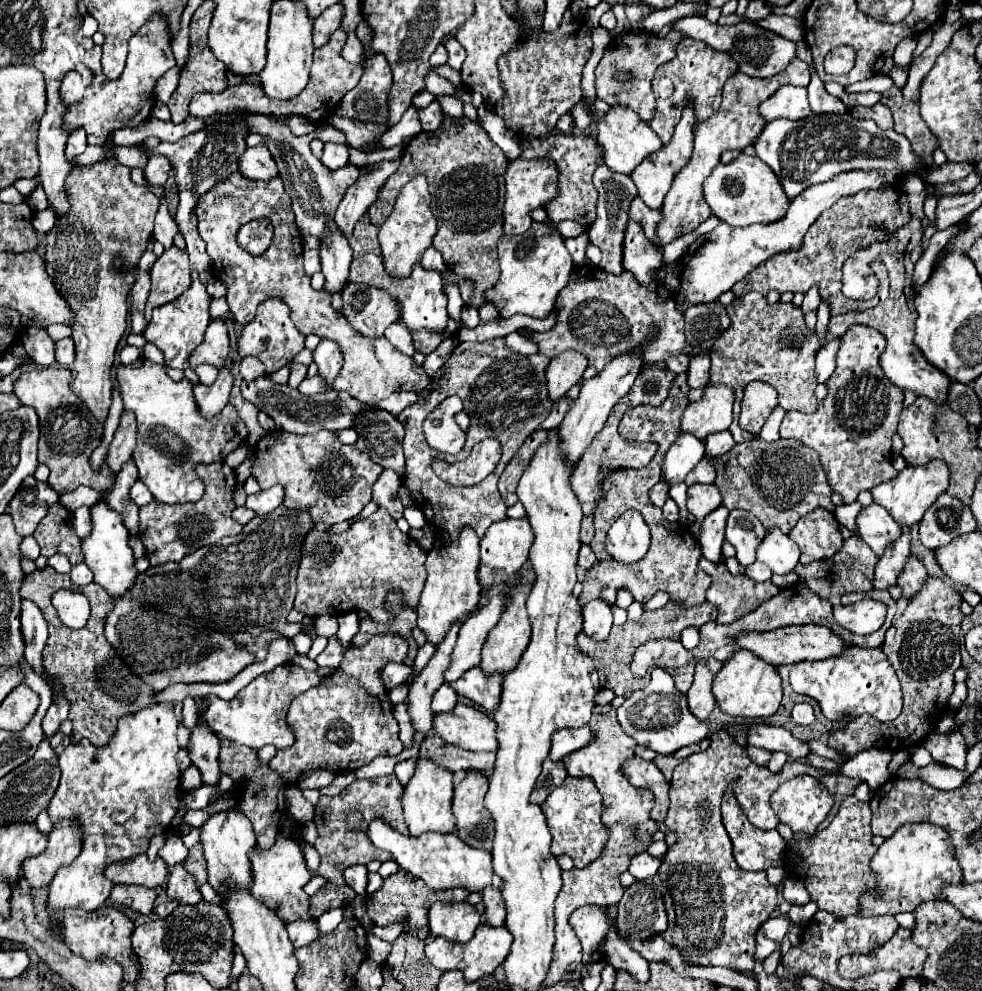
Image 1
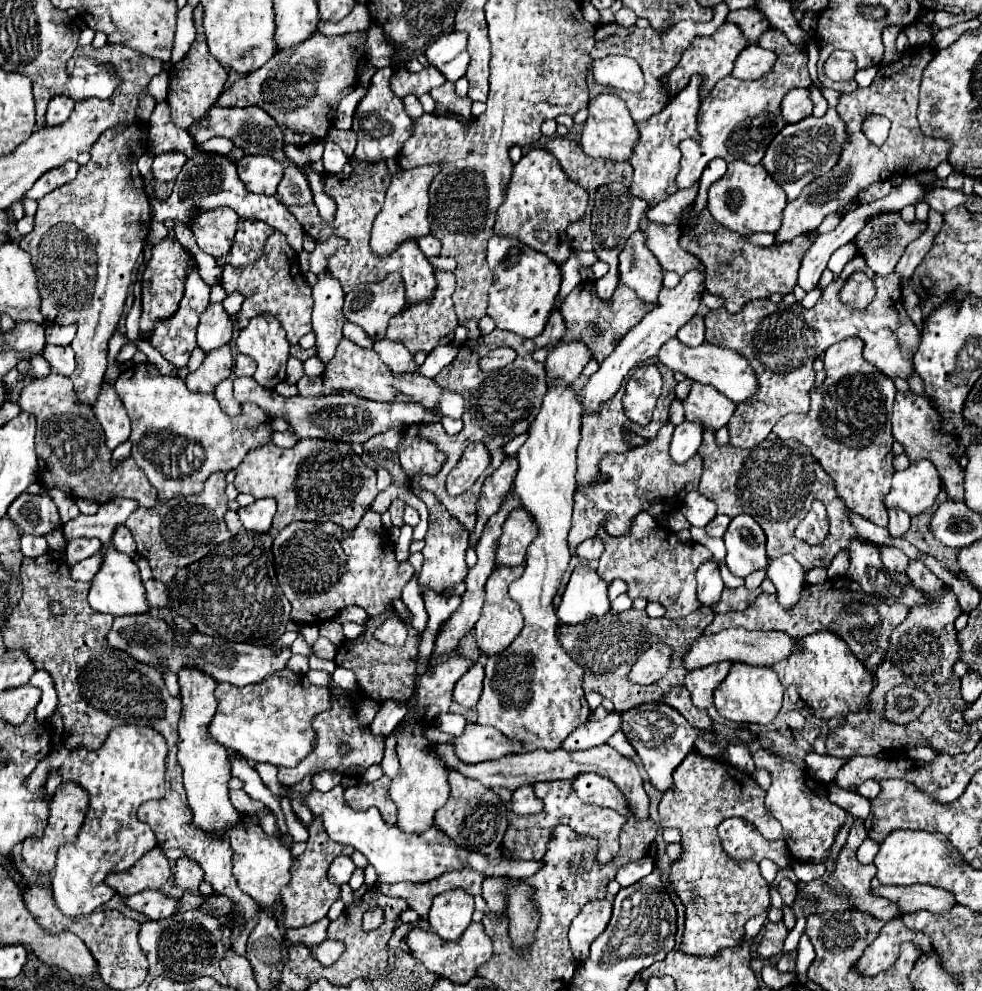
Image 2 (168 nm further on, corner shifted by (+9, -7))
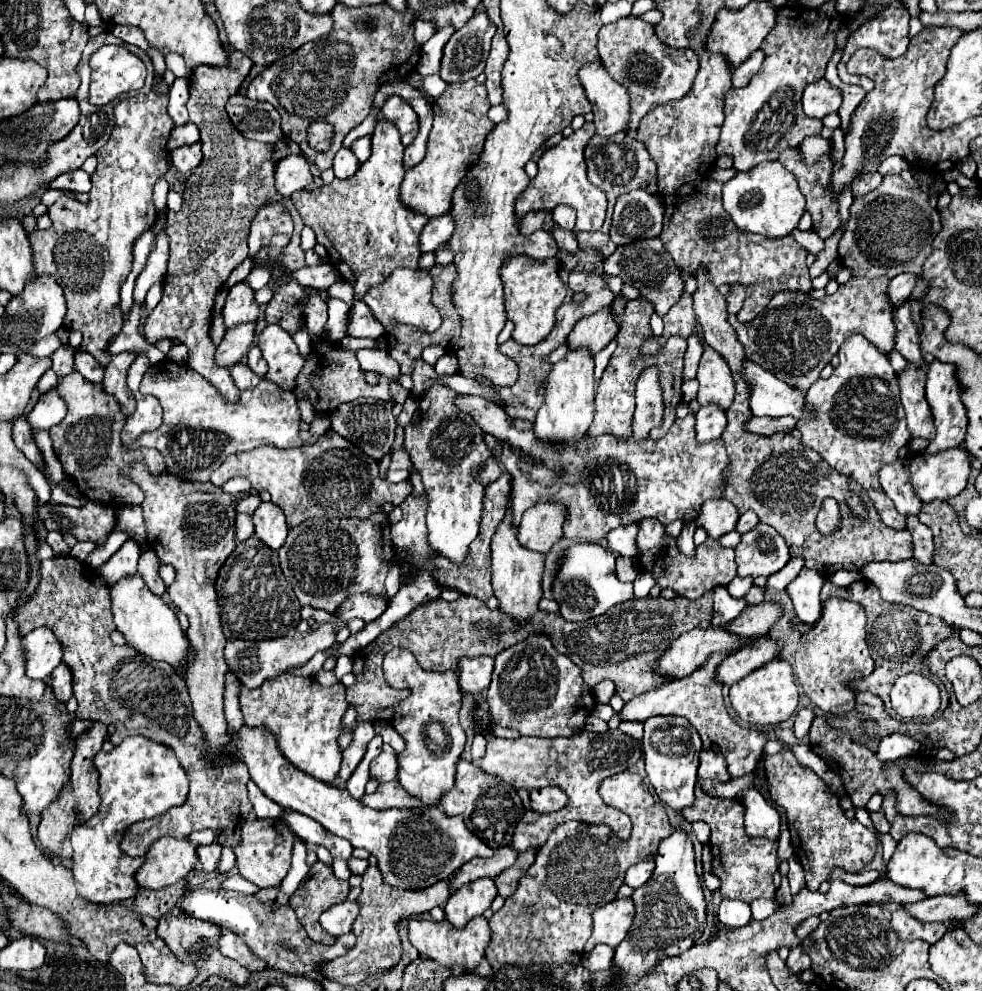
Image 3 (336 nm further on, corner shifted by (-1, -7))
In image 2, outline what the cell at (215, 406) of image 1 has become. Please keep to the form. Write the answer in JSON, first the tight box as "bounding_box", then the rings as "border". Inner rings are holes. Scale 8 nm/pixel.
{"bounding_box":[185,344,233,394],"border":[[[227,344],[227,346],[221,346],[219,350],[213,350],[211,354],[207,354],[207,358],[199,366],[199,370],[195,370],[193,374],[189,374],[185,378],[185,384],[191,392],[213,394],[215,386],[231,376],[231,366],[233,366],[233,358],[231,358],[231,348]]]}

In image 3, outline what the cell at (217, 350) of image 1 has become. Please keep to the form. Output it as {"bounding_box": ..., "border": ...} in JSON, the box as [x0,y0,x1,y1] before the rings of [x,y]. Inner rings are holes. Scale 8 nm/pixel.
{"bounding_box":[223,282,259,326],"border":[[[241,282],[229,290],[227,302],[223,306],[225,326],[237,326],[241,322],[255,322],[259,316],[259,304],[255,302],[255,290]]]}

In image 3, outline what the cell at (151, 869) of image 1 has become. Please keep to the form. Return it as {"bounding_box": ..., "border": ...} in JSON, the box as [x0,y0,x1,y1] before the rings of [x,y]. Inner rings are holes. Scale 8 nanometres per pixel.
{"bounding_box":[137,836,197,890],"border":[[[163,836],[147,852],[145,864],[137,872],[141,888],[159,890],[183,880],[197,866],[197,846],[189,838]]]}

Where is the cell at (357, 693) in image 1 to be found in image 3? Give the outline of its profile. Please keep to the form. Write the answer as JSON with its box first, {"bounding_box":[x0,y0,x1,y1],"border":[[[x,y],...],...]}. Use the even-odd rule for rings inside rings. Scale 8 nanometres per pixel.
{"bounding_box":[371,746,397,782],"border":[[[383,746],[381,754],[371,762],[371,778],[377,782],[389,782],[397,778],[397,754],[391,746]]]}

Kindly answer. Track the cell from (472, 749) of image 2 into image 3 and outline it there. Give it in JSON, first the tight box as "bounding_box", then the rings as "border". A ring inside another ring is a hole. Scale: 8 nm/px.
{"bounding_box":[481,728,643,852],"border":[[[619,728],[607,730],[603,734],[597,732],[581,732],[569,738],[529,738],[521,736],[517,740],[507,738],[489,738],[487,742],[487,754],[481,760],[481,768],[485,772],[491,772],[499,776],[503,782],[527,786],[527,788],[545,788],[545,786],[559,786],[567,792],[569,802],[565,810],[559,812],[529,812],[521,818],[521,822],[515,828],[513,836],[513,848],[519,852],[525,852],[527,848],[541,848],[549,834],[567,820],[579,820],[587,824],[607,824],[611,830],[621,836],[623,840],[631,834],[631,820],[627,814],[609,808],[601,796],[599,786],[605,778],[625,772],[631,766],[637,764],[637,760],[643,756],[641,740],[635,740],[627,734],[623,734]]]}

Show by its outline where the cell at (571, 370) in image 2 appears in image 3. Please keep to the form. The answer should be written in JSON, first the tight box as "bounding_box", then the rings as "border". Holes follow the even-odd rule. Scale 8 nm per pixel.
{"bounding_box":[569,304,619,354],"border":[[[611,304],[603,306],[599,312],[581,318],[569,334],[569,348],[589,346],[593,354],[603,350],[619,332],[619,324],[611,312]]]}

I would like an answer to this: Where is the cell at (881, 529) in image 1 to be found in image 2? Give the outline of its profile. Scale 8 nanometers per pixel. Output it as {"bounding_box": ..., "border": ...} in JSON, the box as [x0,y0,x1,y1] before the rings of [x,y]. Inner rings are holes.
{"bounding_box":[773,338,897,526],"border":[[[847,338],[847,340],[833,344],[823,354],[823,362],[825,362],[827,378],[821,388],[811,390],[811,410],[803,416],[799,416],[799,414],[783,416],[773,426],[773,434],[781,440],[793,438],[793,440],[801,442],[803,446],[807,446],[811,450],[811,454],[819,460],[823,470],[833,478],[835,492],[845,502],[845,506],[851,508],[853,512],[861,514],[865,520],[885,526],[887,508],[883,506],[883,496],[891,490],[891,476],[895,472],[891,466],[893,436],[891,436],[891,412],[889,410],[893,408],[897,388],[895,388],[893,380],[879,374],[879,370],[875,370],[875,366],[865,362],[863,342],[859,338]]]}

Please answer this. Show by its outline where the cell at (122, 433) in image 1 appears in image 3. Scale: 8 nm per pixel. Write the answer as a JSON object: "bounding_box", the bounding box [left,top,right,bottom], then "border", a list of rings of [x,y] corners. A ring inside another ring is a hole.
{"bounding_box":[103,352,137,416],"border":[[[121,352],[111,356],[111,362],[105,366],[105,378],[103,378],[103,388],[107,394],[113,394],[121,402],[121,410],[125,410],[127,416],[135,412],[135,398],[129,394],[129,388],[125,384],[127,380],[127,370],[133,364],[137,354],[133,352]]]}

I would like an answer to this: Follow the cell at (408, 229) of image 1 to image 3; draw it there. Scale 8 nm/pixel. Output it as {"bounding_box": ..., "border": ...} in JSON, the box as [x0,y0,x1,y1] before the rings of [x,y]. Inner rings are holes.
{"bounding_box":[401,80,495,216],"border":[[[477,80],[449,84],[445,92],[433,104],[433,128],[427,142],[427,156],[421,164],[407,170],[401,184],[401,200],[425,216],[439,216],[449,212],[451,196],[469,168],[479,160],[487,134],[495,128],[489,120],[487,110],[491,108],[487,90]]]}

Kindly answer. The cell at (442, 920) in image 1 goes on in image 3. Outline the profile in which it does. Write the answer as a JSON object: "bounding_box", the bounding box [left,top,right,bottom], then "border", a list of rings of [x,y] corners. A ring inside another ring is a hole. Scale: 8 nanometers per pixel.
{"bounding_box":[445,878,497,928],"border":[[[481,878],[463,884],[459,890],[451,894],[449,902],[445,904],[447,920],[453,926],[463,928],[471,918],[483,914],[491,906],[495,896],[497,896],[497,886],[493,878]]]}

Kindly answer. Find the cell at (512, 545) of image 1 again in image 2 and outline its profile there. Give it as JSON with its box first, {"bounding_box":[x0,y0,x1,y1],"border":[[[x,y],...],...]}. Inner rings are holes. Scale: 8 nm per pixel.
{"bounding_box":[495,508,537,566],"border":[[[519,508],[513,510],[503,522],[503,534],[495,550],[495,566],[521,566],[525,560],[525,550],[533,542],[537,530],[531,516]]]}

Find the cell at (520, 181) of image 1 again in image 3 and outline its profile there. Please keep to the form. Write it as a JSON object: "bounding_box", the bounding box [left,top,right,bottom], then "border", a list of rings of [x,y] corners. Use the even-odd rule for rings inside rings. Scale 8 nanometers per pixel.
{"bounding_box":[517,122,607,254],"border":[[[585,122],[581,130],[573,132],[569,138],[563,138],[555,148],[543,152],[543,156],[537,160],[539,174],[531,180],[527,190],[517,198],[517,220],[525,216],[531,210],[547,210],[551,212],[557,204],[569,204],[577,212],[577,224],[575,232],[565,232],[561,228],[553,230],[553,236],[561,250],[573,250],[573,254],[579,250],[575,234],[581,230],[601,230],[607,210],[607,198],[587,180],[587,164],[585,164],[585,148],[595,134],[593,122]]]}

